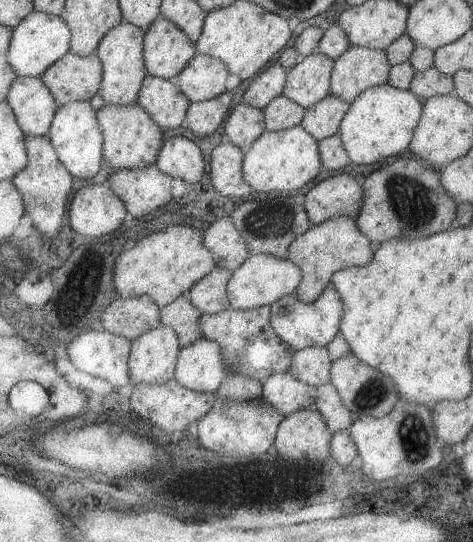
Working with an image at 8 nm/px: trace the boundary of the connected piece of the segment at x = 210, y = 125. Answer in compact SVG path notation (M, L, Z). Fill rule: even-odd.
M225 92L222 96L202 102L195 102L189 108L186 127L193 134L211 136L225 122L233 106L233 92Z

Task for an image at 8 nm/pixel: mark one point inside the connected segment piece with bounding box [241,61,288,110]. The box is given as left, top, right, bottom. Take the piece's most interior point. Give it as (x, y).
(270, 83)

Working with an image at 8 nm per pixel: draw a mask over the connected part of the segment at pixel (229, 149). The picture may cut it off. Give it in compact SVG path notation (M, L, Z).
M233 142L218 145L211 153L211 175L213 185L221 193L221 198L247 196L254 189L245 179L245 152Z

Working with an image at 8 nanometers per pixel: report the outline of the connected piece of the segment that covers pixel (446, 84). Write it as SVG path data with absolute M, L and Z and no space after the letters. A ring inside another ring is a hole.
M434 67L423 71L415 71L410 90L421 99L427 99L434 95L452 95L455 92L452 78Z

